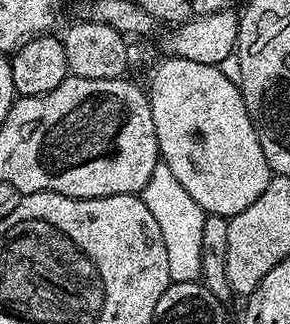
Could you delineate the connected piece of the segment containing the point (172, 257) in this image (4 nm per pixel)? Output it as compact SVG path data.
M160 163L142 188L140 194L142 202L152 211L152 219L160 223L160 235L164 235L164 247L168 251L168 271L171 282L196 281L202 276L200 271L200 238L204 232L204 219L208 216L205 211L180 187L180 179L172 175L172 171L165 163Z

